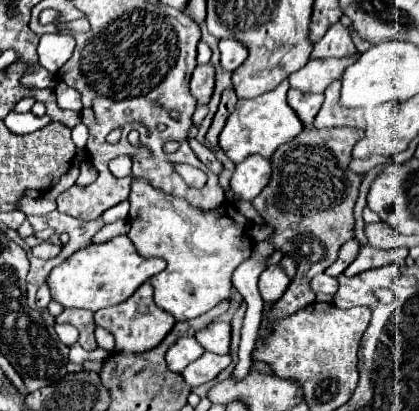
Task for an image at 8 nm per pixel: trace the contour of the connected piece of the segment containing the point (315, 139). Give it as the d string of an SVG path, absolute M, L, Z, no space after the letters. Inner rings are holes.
M346 126L324 130L306 128L272 156L274 174L266 190L254 200L254 206L264 216L266 224L274 228L272 242L276 248L298 262L298 274L286 294L266 312L270 320L290 316L314 302L316 296L310 288L310 280L334 264L340 246L354 238L354 204L364 176L354 174L348 164L352 160L352 148L362 134L360 128Z

